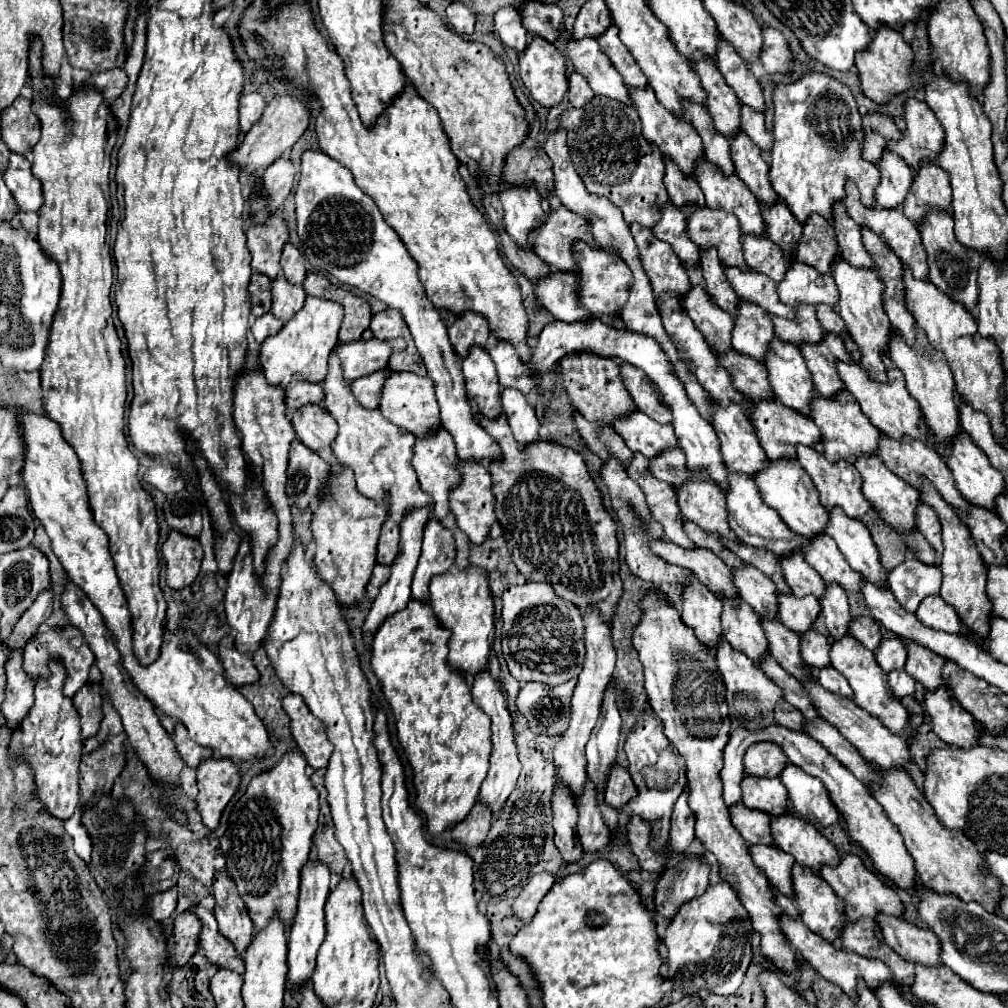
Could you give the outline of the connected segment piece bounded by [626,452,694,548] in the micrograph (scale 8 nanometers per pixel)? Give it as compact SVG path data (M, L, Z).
M634 452L634 458L630 460L630 464L626 466L628 476L634 482L638 482L638 486L646 494L646 504L650 508L652 520L662 524L664 536L668 540L676 542L678 546L692 548L694 544L682 530L682 520L680 520L682 516L680 516L680 508L676 506L674 488L652 478L652 474L648 474L646 468L648 468L648 458L644 458L644 454L636 454L636 452Z

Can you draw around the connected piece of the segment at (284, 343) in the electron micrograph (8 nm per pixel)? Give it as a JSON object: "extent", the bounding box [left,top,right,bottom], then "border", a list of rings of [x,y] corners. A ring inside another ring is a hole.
{"extent":[260,296,344,386],"border":[[[308,296],[302,310],[288,320],[282,330],[270,338],[266,338],[260,346],[260,364],[264,378],[272,386],[286,386],[292,376],[302,376],[308,382],[322,382],[328,372],[328,356],[332,348],[338,344],[338,330],[342,326],[344,308],[332,300],[312,298]]]}

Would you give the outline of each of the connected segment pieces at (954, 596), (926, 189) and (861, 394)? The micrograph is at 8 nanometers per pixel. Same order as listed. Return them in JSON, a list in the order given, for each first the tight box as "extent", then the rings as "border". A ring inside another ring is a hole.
[{"extent":[918,482,992,636],"border":[[[924,482],[924,486],[920,486],[918,492],[920,492],[920,502],[932,506],[936,510],[938,518],[940,518],[940,524],[942,524],[944,554],[942,554],[940,570],[942,570],[944,580],[942,580],[940,596],[956,608],[958,616],[962,618],[962,622],[966,626],[970,626],[980,636],[984,636],[988,632],[988,620],[990,620],[988,616],[992,614],[992,604],[986,596],[986,566],[984,566],[984,560],[980,558],[980,552],[976,550],[976,546],[972,542],[970,530],[960,522],[960,518],[952,510],[952,506],[948,506],[948,502],[944,502],[944,498],[940,498],[936,488],[930,482]]]},{"extent":[904,158,952,222],"border":[[[924,158],[918,164],[908,198],[904,202],[906,218],[910,218],[912,222],[920,222],[928,206],[950,208],[950,202],[952,202],[952,190],[948,172],[942,170],[936,160]]]},{"extent":[838,353,928,440],"border":[[[887,353],[881,355],[886,365],[887,382],[874,382],[870,378],[870,374],[858,364],[858,362],[838,362],[838,374],[844,382],[844,388],[860,402],[862,412],[868,416],[868,420],[886,436],[890,438],[900,438],[904,434],[916,438],[916,440],[924,440],[928,426],[920,414],[920,406],[918,402],[908,394],[908,390],[904,388],[904,376],[902,372],[894,366]],[[918,430],[918,434],[916,434]]]}]

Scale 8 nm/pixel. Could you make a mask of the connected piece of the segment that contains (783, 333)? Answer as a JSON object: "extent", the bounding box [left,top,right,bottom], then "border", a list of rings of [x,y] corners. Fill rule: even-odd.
{"extent":[772,306,824,344],"border":[[[794,306],[796,310],[796,320],[786,320],[786,318],[772,318],[776,336],[784,342],[792,344],[802,344],[802,342],[818,342],[824,334],[814,306]]]}

